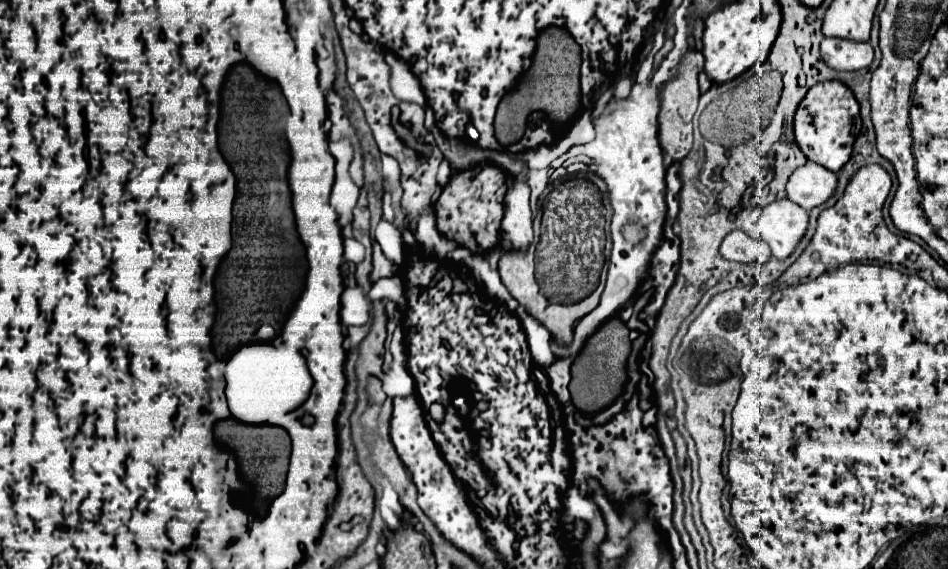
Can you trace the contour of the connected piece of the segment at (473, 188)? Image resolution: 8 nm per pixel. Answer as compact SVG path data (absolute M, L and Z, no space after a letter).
M476 165L470 169L454 171L434 203L440 233L452 237L458 245L464 245L474 253L486 253L500 241L504 195L506 195L506 173L496 165L494 167Z

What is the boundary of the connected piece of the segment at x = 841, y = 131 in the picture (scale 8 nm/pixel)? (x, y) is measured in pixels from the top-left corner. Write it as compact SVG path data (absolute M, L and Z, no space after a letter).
M824 81L814 85L796 109L794 139L800 151L808 157L808 161L814 161L836 173L850 159L856 139L854 125L858 125L858 121L858 101L854 99L852 91L840 81Z

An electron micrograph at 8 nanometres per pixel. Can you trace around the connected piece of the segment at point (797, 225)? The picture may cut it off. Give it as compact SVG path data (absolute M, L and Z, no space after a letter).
M778 199L758 209L750 213L740 229L750 237L768 243L772 257L786 259L808 227L808 213L788 199Z

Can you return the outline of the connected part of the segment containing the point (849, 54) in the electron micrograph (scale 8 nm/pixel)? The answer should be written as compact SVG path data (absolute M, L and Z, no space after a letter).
M826 37L820 45L822 59L836 71L858 71L874 61L874 49L870 43L830 39Z

